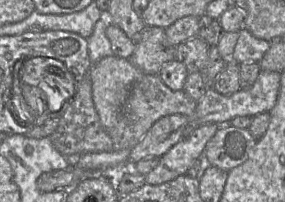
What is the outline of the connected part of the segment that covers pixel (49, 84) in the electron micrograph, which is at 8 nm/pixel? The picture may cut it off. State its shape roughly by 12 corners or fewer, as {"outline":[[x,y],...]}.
{"outline":[[34,57],[19,71],[22,81],[43,91],[50,113],[76,92],[63,62]]}

